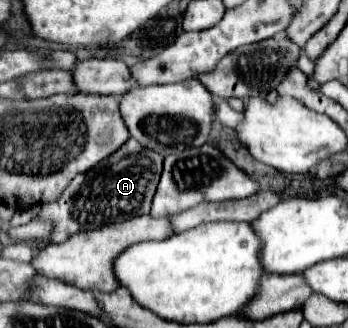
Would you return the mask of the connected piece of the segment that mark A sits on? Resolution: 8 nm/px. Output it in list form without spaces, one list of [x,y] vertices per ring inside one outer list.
[[[130,137],[124,147],[104,159],[102,165],[96,165],[88,173],[76,175],[60,199],[42,205],[42,213],[38,215],[38,219],[56,221],[52,243],[64,243],[76,233],[94,231],[104,225],[132,219],[136,215],[148,215],[156,185],[160,181],[160,173],[162,157],[158,153],[152,153],[150,149],[144,149]]]

